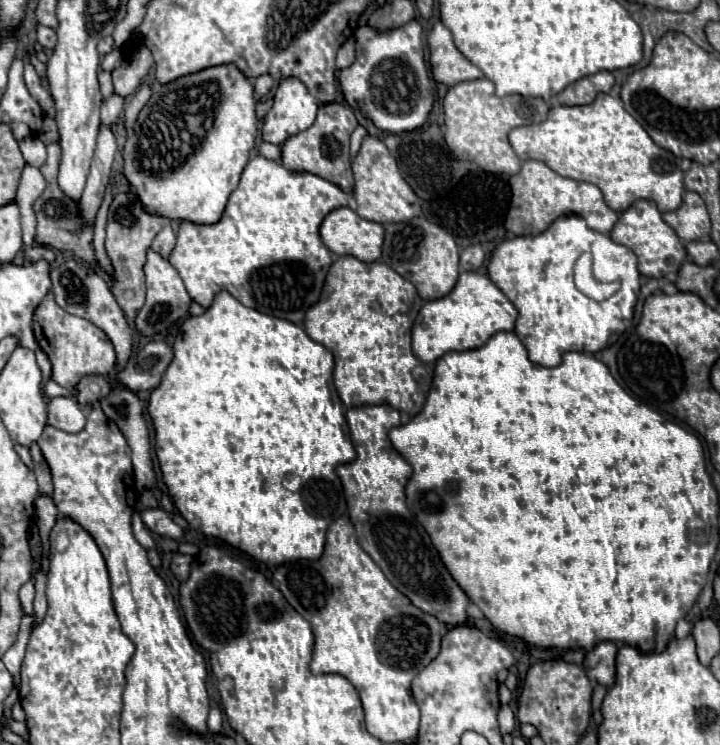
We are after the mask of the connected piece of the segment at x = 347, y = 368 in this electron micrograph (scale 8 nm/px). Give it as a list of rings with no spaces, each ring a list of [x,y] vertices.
[[[343,255],[329,267],[329,273],[323,283],[321,297],[305,313],[303,327],[311,339],[325,345],[335,357],[333,381],[339,391],[345,407],[359,405],[381,405],[389,403],[391,407],[407,413],[409,417],[417,415],[427,399],[433,379],[433,363],[423,363],[411,351],[411,325],[415,321],[417,309],[417,291],[415,285],[403,279],[385,263],[363,263],[353,255]]]

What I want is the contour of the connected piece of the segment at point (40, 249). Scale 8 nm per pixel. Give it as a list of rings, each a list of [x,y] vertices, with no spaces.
[[[27,245],[25,247],[25,259],[27,261],[39,261],[45,259],[47,263],[55,261],[55,253],[49,245]]]

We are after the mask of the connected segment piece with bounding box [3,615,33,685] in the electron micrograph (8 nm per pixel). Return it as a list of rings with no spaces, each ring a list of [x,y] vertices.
[[[25,615],[23,621],[21,621],[21,631],[19,631],[15,645],[3,655],[7,669],[11,671],[11,675],[15,675],[15,685],[19,681],[19,669],[21,669],[21,663],[23,663],[23,657],[25,657],[25,647],[27,647],[27,641],[29,641],[31,625],[33,625],[33,615]]]

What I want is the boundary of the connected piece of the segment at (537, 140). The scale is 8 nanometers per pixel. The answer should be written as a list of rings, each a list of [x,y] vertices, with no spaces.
[[[599,93],[593,103],[589,105],[559,105],[551,107],[549,115],[543,123],[515,127],[509,133],[509,143],[521,161],[537,159],[543,161],[547,167],[557,171],[563,177],[587,181],[601,189],[605,203],[621,213],[625,211],[635,199],[651,199],[659,207],[659,211],[675,211],[683,199],[683,171],[681,159],[675,157],[671,151],[665,151],[653,143],[649,133],[623,109],[623,101],[619,97],[611,97],[607,93]]]

